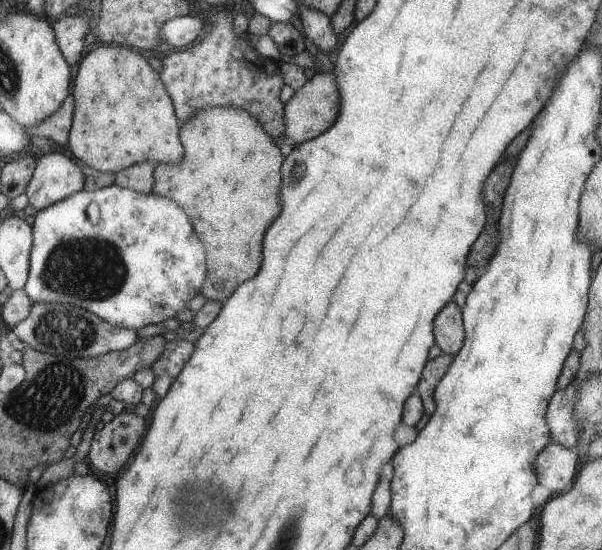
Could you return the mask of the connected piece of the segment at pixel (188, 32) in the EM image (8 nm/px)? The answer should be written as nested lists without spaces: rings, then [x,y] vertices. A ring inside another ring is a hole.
[[[181,16],[169,20],[165,27],[161,28],[164,39],[164,48],[187,47],[197,41],[197,37],[203,33],[203,21],[197,17]]]

